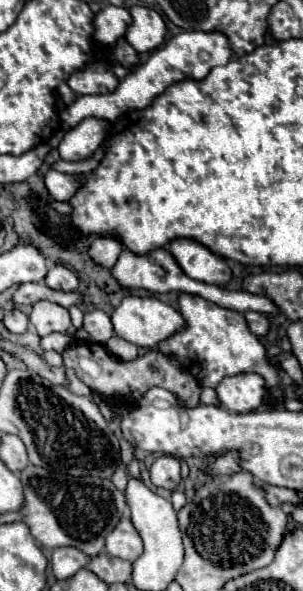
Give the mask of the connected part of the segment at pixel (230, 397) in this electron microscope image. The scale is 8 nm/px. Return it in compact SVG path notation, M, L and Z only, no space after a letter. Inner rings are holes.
M239 374L223 378L217 388L217 400L229 412L253 412L263 404L267 394L265 380L259 374Z

